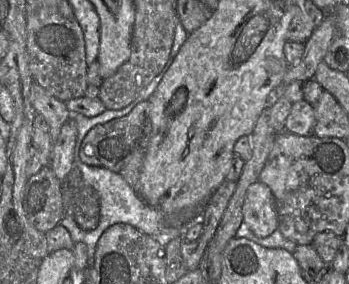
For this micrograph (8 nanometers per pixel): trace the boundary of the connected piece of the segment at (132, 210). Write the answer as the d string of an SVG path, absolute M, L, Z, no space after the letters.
M178 23L175 28L173 44L171 47L171 52L167 60L167 63L165 64L161 72L146 87L144 87L141 90L141 92L138 94L136 99L132 101L128 106L120 110L107 109L103 113L95 117L86 117L82 114L72 114L76 121L77 130L78 130L77 140L75 144L75 149L74 149L74 166L77 166L80 169L84 183L91 186L95 190L99 198L100 219L99 219L98 226L94 230L91 230L91 231L85 231L82 228L80 228L78 224L76 223L76 221L68 214L65 214L65 216L62 218L62 220L60 221L60 225L65 227L69 231L71 238L73 239L75 243L83 242L86 244L87 250L88 250L89 267L93 266L92 262L94 262L94 255L96 252L96 247L97 247L97 243L100 236L106 229L108 229L114 224L117 224L117 223L129 224L135 227L136 229L140 230L141 232L151 236L162 246L166 246L170 241L176 238L183 238L186 232L188 231L188 229L190 228L190 226L194 224L194 223L188 223L185 226L182 226L180 228L166 226L163 212L159 208L154 208L147 205L142 200L142 198L135 193L135 191L129 186L129 184L125 181L125 179L120 174L115 173L103 167L89 166L85 163L82 163L81 158L80 158L80 152L79 152L80 145L83 139L85 138L86 134L94 126L109 122L116 118L126 116L127 114L131 112L131 110L138 103L145 100L149 100L150 96L152 95L154 90L157 88L163 76L165 75L165 73L171 66L175 56L178 54L187 36L188 36L188 33L184 29L183 25L181 23Z

